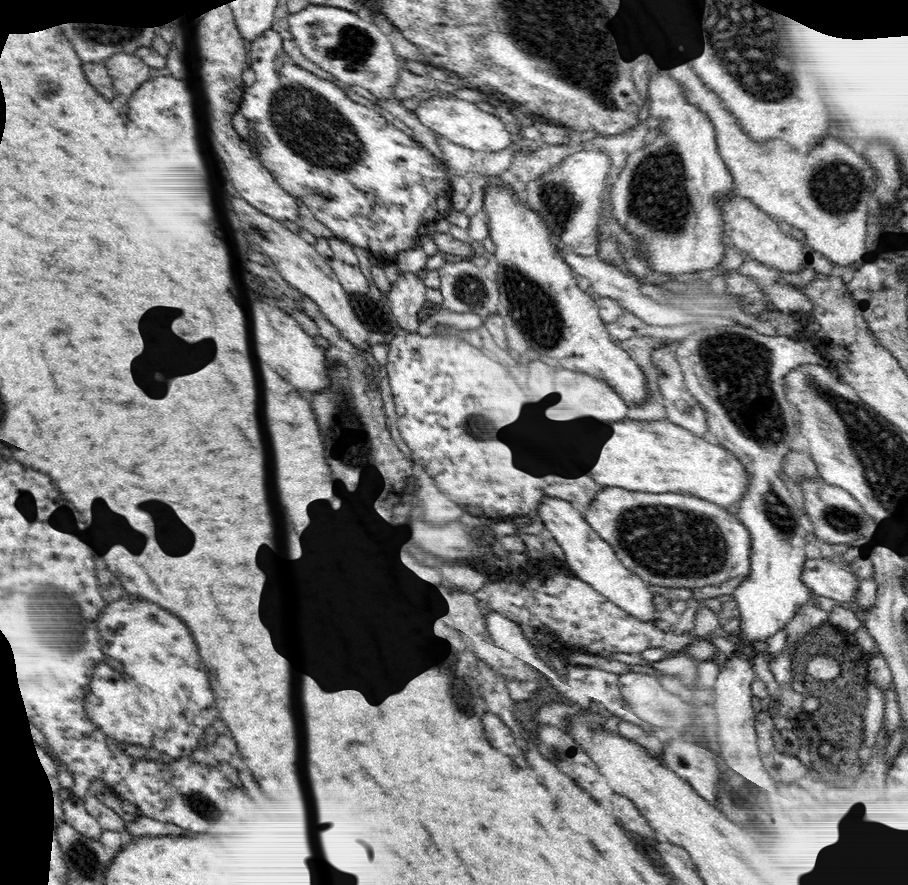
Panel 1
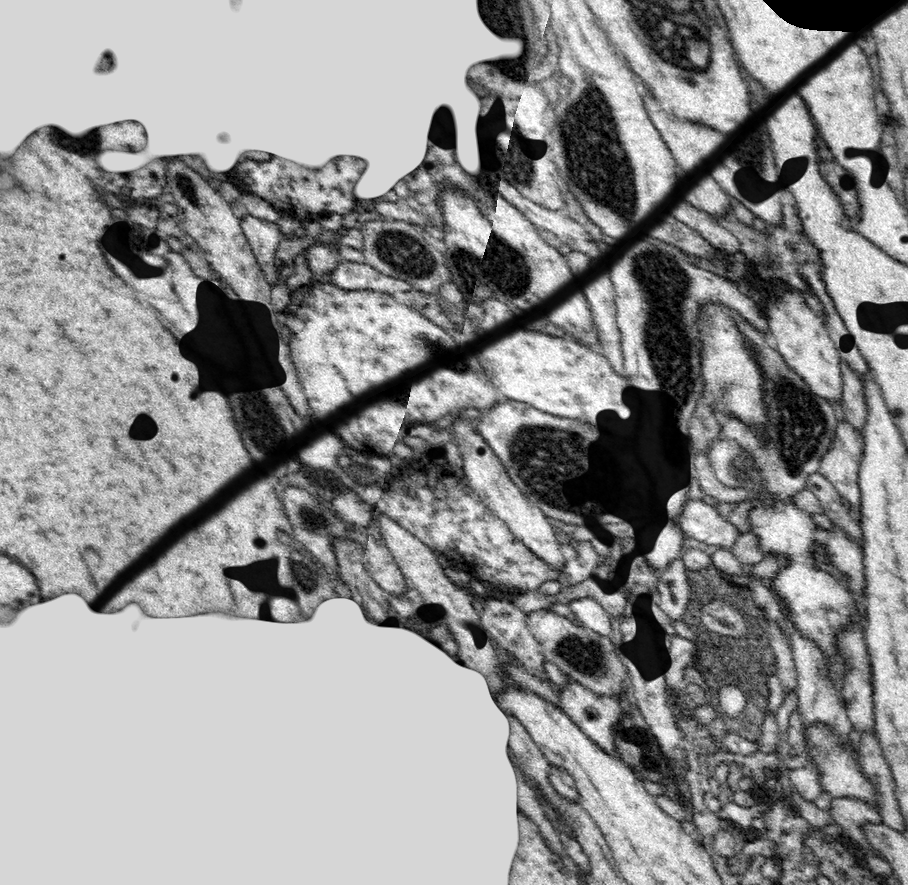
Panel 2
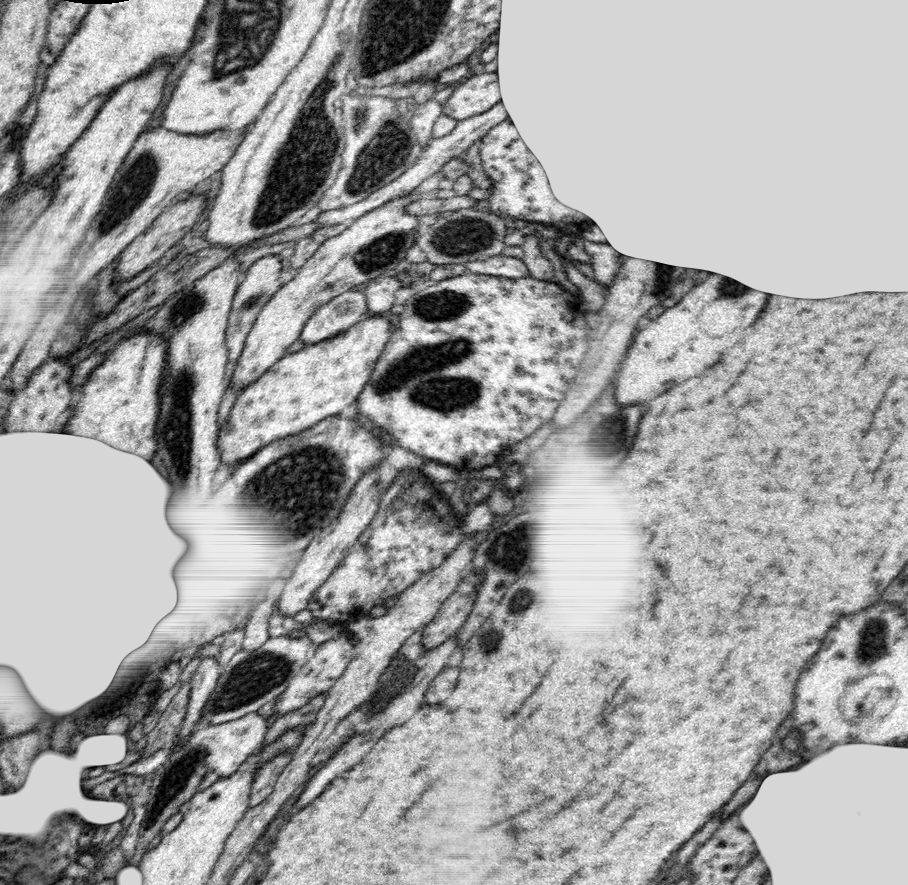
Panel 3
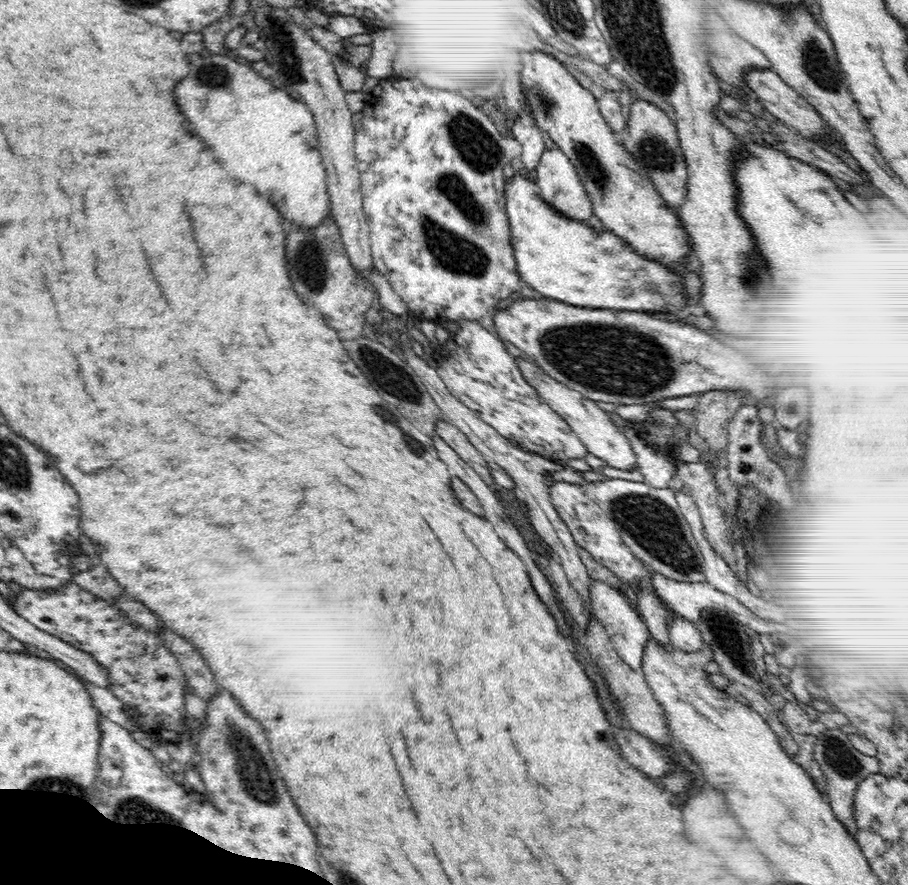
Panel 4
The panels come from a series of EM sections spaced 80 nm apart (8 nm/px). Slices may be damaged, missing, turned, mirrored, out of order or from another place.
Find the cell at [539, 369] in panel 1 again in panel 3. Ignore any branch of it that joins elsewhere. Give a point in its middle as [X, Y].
[378, 296]

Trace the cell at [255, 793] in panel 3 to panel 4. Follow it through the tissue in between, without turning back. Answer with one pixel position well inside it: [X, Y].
[631, 637]

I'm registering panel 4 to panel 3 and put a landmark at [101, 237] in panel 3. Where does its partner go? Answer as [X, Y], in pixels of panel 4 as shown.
[843, 98]

